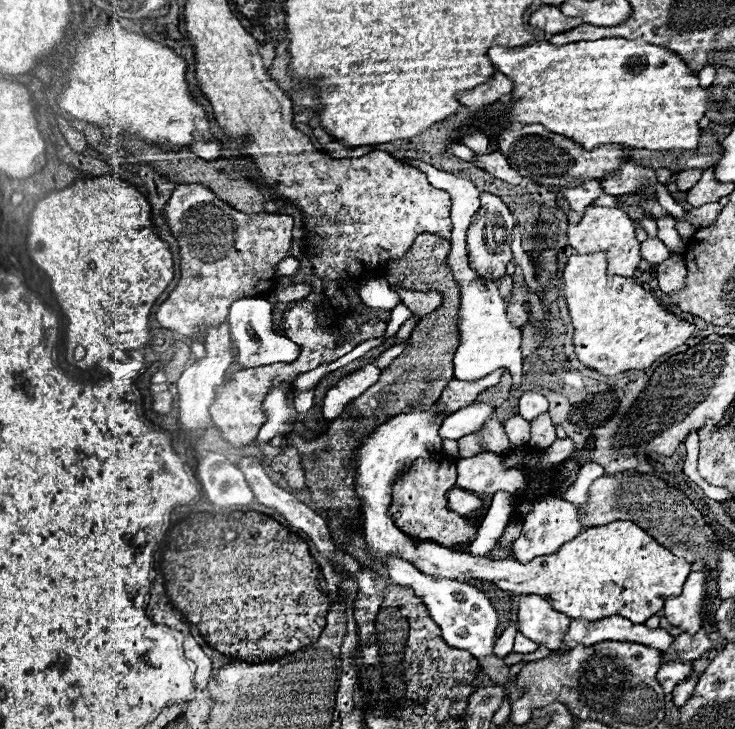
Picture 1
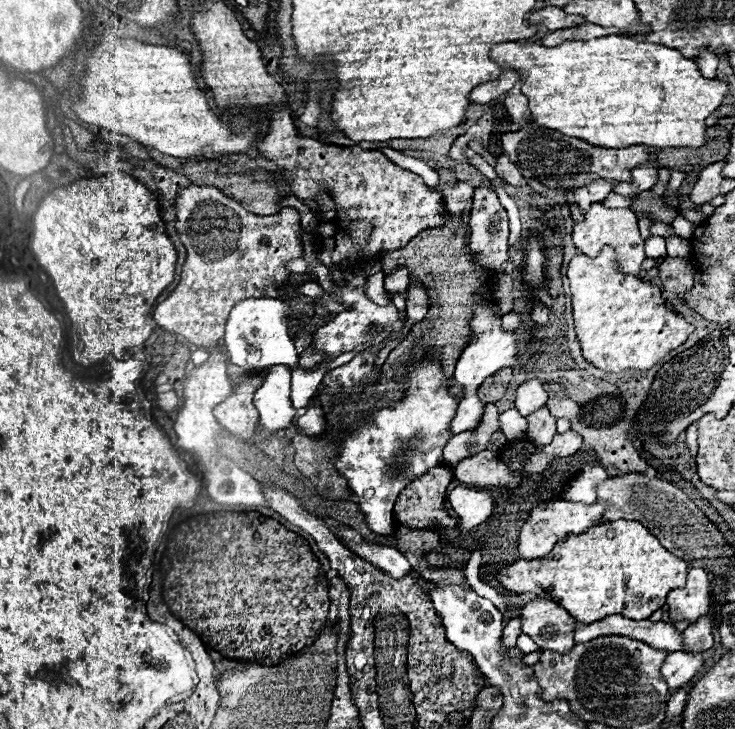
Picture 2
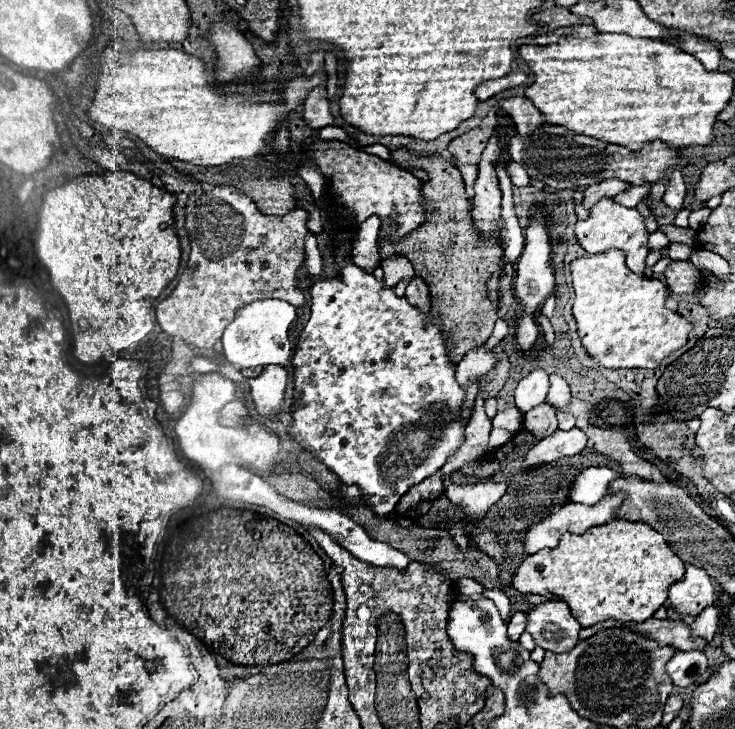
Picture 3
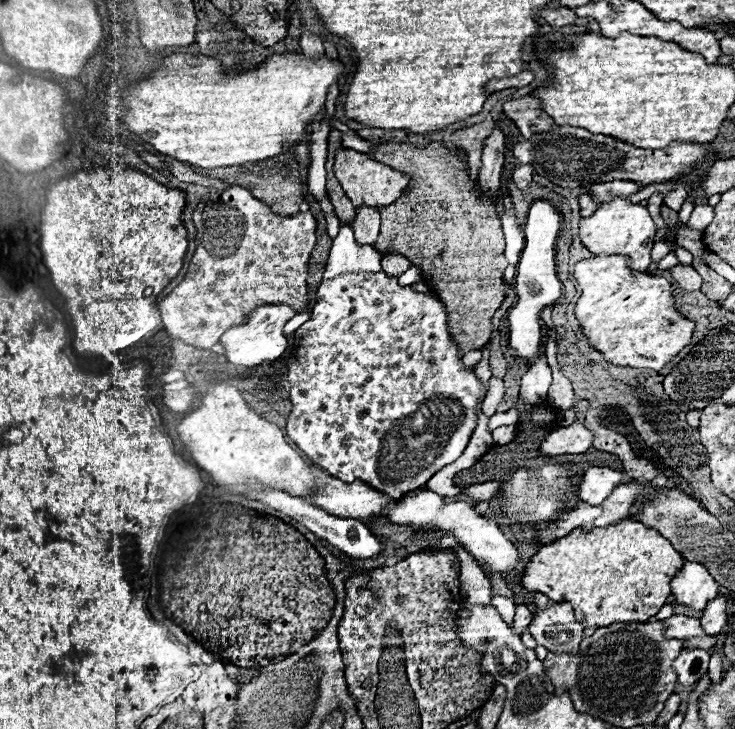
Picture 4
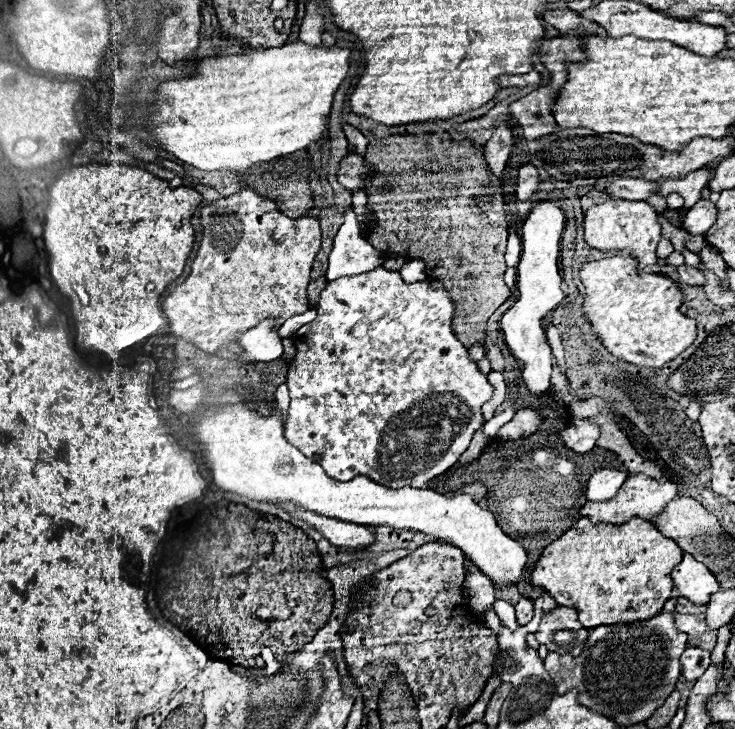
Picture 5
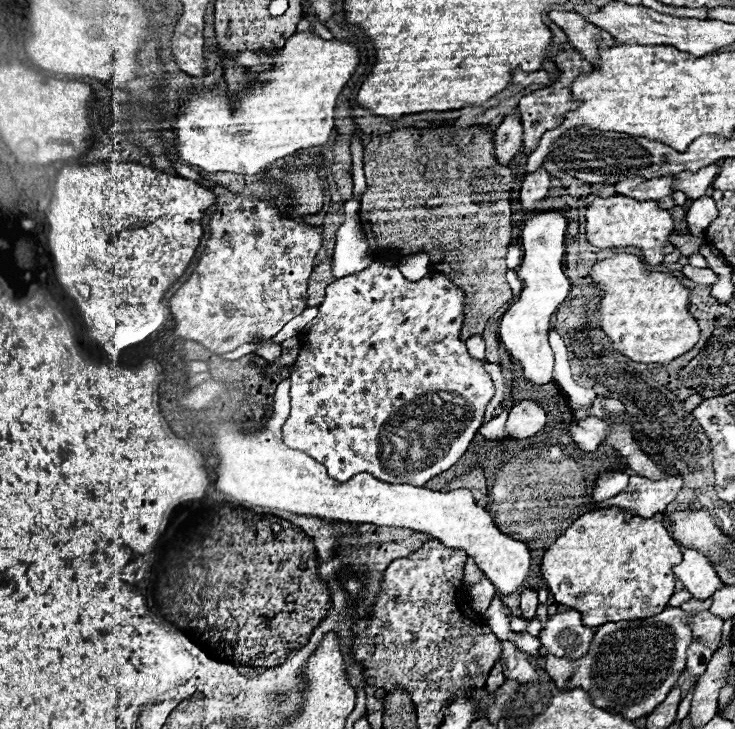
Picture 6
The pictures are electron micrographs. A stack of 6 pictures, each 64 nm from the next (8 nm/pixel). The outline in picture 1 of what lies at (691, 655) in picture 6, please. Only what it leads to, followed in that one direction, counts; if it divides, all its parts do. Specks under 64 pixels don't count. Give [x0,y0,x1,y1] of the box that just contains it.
[656,662,692,694]

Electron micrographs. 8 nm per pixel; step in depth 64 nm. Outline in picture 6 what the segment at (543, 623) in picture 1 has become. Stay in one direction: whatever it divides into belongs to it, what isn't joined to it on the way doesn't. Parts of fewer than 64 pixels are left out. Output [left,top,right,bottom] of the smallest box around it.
[538,610,594,660]

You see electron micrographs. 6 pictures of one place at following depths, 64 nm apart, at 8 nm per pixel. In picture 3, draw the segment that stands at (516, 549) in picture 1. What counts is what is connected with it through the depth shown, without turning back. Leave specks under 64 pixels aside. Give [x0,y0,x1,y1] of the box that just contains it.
[524,494,624,556]

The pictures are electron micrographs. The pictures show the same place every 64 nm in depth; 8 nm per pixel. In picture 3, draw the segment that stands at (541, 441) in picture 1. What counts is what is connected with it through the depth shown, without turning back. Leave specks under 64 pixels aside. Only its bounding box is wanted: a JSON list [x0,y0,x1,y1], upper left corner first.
[524,404,556,440]

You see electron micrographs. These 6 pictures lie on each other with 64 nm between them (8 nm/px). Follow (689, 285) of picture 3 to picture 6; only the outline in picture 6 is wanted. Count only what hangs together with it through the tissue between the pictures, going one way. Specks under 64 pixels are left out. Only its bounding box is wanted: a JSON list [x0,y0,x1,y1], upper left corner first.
[682,264,718,286]

